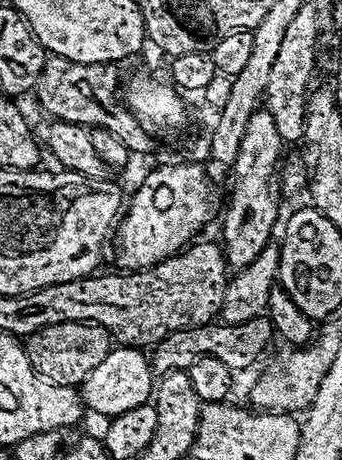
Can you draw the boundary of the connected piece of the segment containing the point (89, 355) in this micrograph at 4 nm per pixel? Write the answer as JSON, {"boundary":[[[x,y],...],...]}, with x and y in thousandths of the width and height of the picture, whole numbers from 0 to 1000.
{"boundary":[[[170,702],[102,720],[85,733],[91,789],[117,815],[135,815],[158,833],[240,835],[246,824],[307,785],[330,752],[330,730],[284,702]]]}

